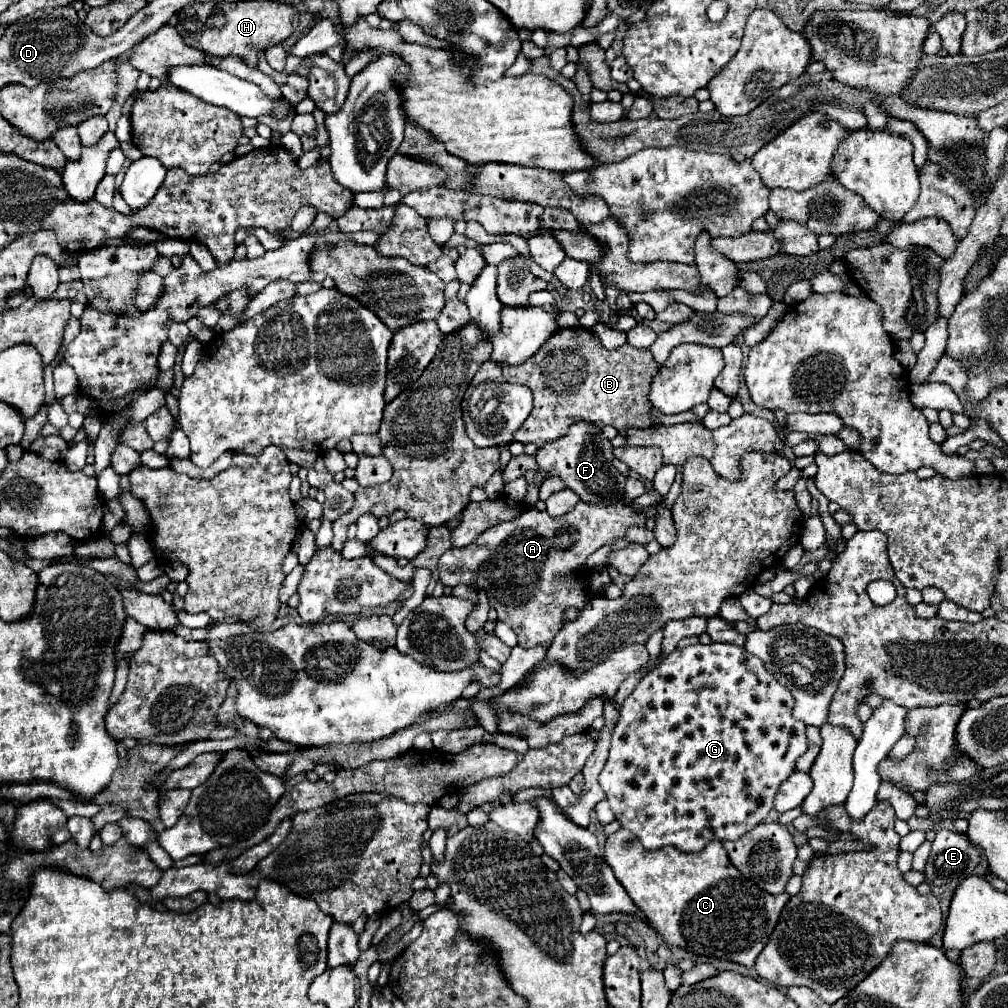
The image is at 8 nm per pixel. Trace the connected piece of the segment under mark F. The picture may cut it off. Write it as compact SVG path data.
M577 420L569 426L569 432L553 442L543 444L535 454L537 470L525 474L527 482L535 482L535 474L543 472L545 478L561 478L565 488L577 492L583 502L597 506L625 504L625 476L613 466L613 446L603 436L601 428L587 420Z

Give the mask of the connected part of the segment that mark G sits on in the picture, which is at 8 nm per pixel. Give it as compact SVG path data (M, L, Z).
M711 642L711 644L695 644L695 646L673 650L655 670L651 670L637 684L637 688L625 698L621 706L621 716L611 738L609 758L605 762L603 772L599 774L599 784L605 790L605 796L611 804L611 810L615 812L615 818L621 822L623 828L635 834L635 838L643 844L645 850L659 850L669 844L681 852L701 852L713 840L723 842L723 840L741 838L743 834L747 834L759 822L765 820L765 816L773 808L773 800L779 784L791 776L797 758L807 750L805 724L793 718L791 714L793 706L795 706L795 698L791 696L791 692L783 684L779 684L771 674L767 674L759 658L743 652L741 646Z

